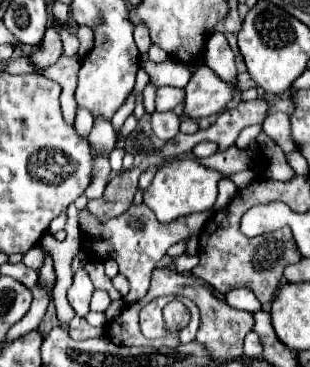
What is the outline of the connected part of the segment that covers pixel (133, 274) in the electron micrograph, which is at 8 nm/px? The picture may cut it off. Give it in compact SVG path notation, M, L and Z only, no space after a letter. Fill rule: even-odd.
M145 202L141 204L133 204L125 214L109 220L109 222L97 222L93 218L93 214L87 212L87 208L79 210L77 214L77 222L79 222L79 230L83 232L85 240L83 240L83 250L87 254L95 254L95 256L89 256L89 258L95 258L95 260L115 260L119 264L119 272L129 280L131 284L131 292L129 296L125 298L127 304L133 304L137 300L141 300L147 290L149 290L149 280L151 280L151 272L153 268L157 266L157 262L167 254L167 250L193 236L193 234L199 234L203 224L207 222L207 218L213 214L213 210L207 210L207 212L199 212L199 214L189 214L185 218L177 218L177 222L169 222L169 226L157 222L157 216L153 214L153 210L149 210L149 206ZM131 218L143 218L145 226L143 230L135 230L129 226L129 220Z

